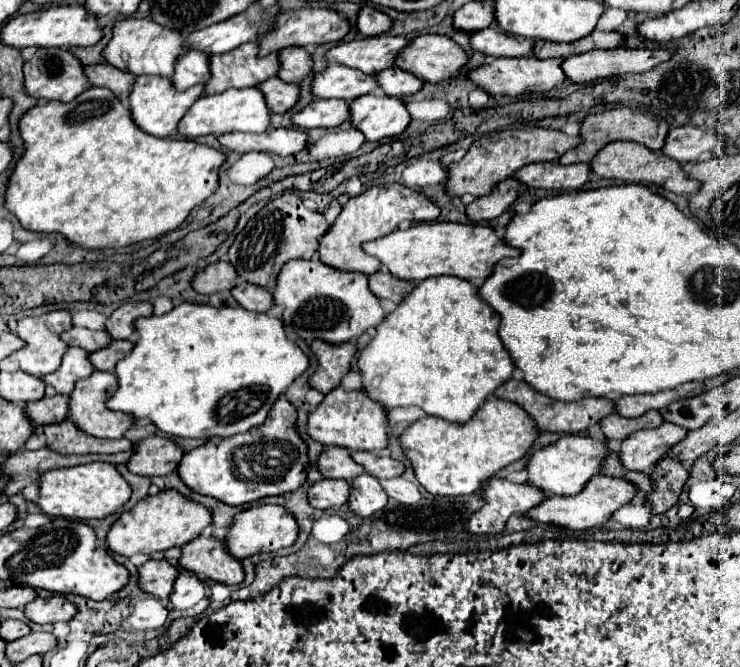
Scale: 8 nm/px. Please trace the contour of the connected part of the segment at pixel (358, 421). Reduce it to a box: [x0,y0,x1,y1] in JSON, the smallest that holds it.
[308,386,388,452]

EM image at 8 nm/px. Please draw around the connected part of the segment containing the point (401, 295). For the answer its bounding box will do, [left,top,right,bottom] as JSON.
[368,272,412,304]

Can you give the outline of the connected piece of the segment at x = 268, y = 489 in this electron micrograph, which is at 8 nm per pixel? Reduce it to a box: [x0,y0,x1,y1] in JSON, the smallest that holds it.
[178,396,308,506]

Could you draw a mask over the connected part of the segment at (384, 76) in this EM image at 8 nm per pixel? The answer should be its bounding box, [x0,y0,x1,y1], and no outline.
[374,68,424,98]

